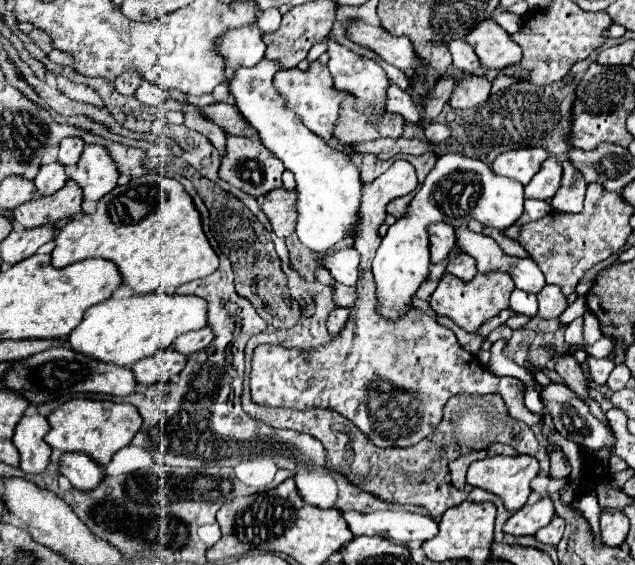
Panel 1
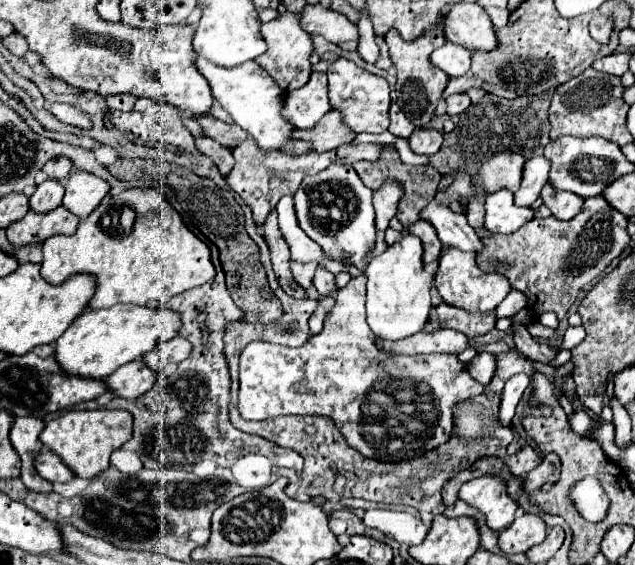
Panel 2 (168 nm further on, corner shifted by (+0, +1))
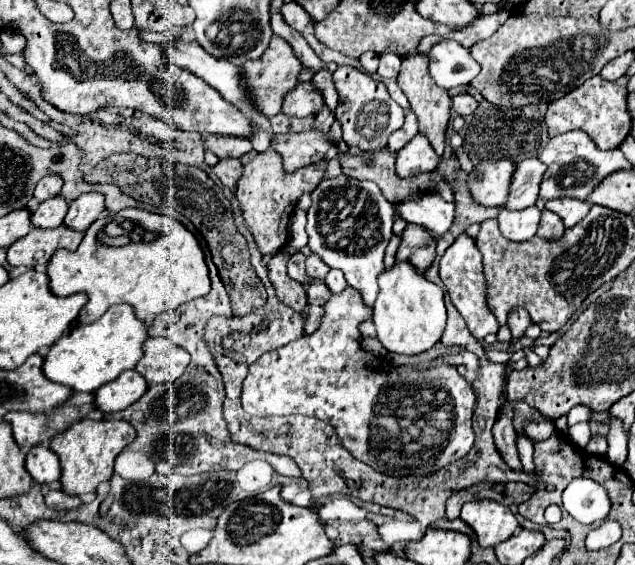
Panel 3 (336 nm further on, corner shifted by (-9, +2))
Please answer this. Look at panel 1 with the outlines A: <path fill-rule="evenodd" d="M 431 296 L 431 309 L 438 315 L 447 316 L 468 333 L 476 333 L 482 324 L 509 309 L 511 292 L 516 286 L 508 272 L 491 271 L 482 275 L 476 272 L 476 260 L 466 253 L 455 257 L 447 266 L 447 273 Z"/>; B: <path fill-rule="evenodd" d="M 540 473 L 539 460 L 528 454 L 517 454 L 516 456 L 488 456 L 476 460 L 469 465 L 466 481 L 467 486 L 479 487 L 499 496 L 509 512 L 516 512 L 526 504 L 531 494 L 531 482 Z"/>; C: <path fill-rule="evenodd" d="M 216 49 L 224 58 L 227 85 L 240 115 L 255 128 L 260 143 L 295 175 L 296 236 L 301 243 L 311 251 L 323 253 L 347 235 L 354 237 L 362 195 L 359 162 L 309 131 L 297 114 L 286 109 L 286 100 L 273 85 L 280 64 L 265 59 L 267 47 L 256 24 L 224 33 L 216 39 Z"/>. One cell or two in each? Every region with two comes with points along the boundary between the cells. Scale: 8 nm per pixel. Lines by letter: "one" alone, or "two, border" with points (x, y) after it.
A: two, border (447, 273), (466, 280), (478, 273)
B: one
C: two, border (264, 59), (250, 67), (239, 67), (227, 81)

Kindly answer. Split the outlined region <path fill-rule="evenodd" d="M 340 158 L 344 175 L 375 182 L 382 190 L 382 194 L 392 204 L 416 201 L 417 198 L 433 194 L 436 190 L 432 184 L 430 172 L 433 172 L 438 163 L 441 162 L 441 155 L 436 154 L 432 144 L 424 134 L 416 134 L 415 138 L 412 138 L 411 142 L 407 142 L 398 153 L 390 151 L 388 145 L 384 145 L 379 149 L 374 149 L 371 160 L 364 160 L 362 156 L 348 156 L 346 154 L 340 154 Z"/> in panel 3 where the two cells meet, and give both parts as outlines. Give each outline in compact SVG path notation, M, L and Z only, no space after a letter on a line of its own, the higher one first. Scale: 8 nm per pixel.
M419 133L398 151L396 172L402 178L433 172L440 162L441 155L436 154L428 138Z
M384 145L379 149L374 149L373 158L371 160L364 160L362 156L352 156L340 154L341 167L344 175L350 176L364 181L372 181L379 186L382 194L392 202L392 204L401 204L405 201L416 201L417 198L423 198L426 194L433 194L436 190L432 184L430 172L418 173L415 176L408 176L406 178L400 177L396 172L396 158L397 153L388 149L388 145Z

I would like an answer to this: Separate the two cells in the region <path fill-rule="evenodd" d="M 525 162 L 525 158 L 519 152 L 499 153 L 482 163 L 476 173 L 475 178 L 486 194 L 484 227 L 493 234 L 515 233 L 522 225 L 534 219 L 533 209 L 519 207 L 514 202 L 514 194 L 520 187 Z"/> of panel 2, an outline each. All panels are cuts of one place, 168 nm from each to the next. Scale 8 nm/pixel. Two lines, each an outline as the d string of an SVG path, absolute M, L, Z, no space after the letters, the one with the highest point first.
M519 152L499 153L481 164L475 178L484 194L503 189L515 194L521 184L525 162L525 158Z
M508 189L486 194L484 208L484 227L493 234L515 233L534 219L533 209L517 206L514 194Z

